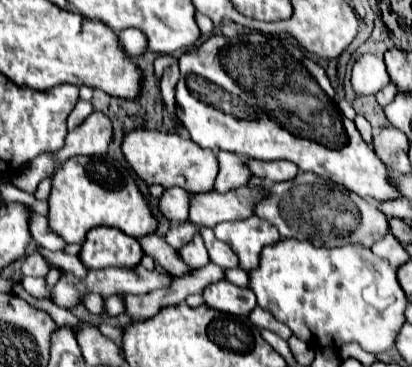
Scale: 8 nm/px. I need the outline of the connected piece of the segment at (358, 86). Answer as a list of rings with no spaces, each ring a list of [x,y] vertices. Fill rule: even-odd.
[[[362,54],[352,68],[352,86],[354,92],[360,94],[376,94],[386,84],[390,84],[388,68],[382,56]]]

